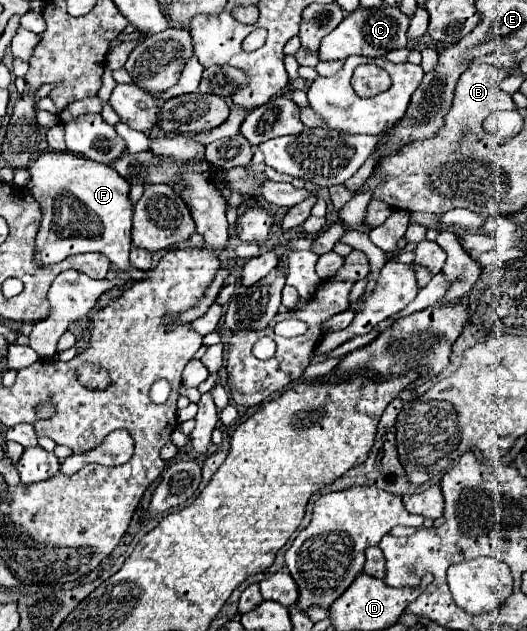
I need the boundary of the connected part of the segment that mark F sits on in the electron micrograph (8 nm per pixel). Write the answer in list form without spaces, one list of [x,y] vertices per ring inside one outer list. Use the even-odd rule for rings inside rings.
[[[44,151],[30,169],[32,195],[44,213],[36,237],[36,259],[50,265],[68,255],[100,251],[120,271],[130,271],[128,251],[132,245],[132,203],[128,199],[130,183],[110,165],[94,163],[68,151]]]

